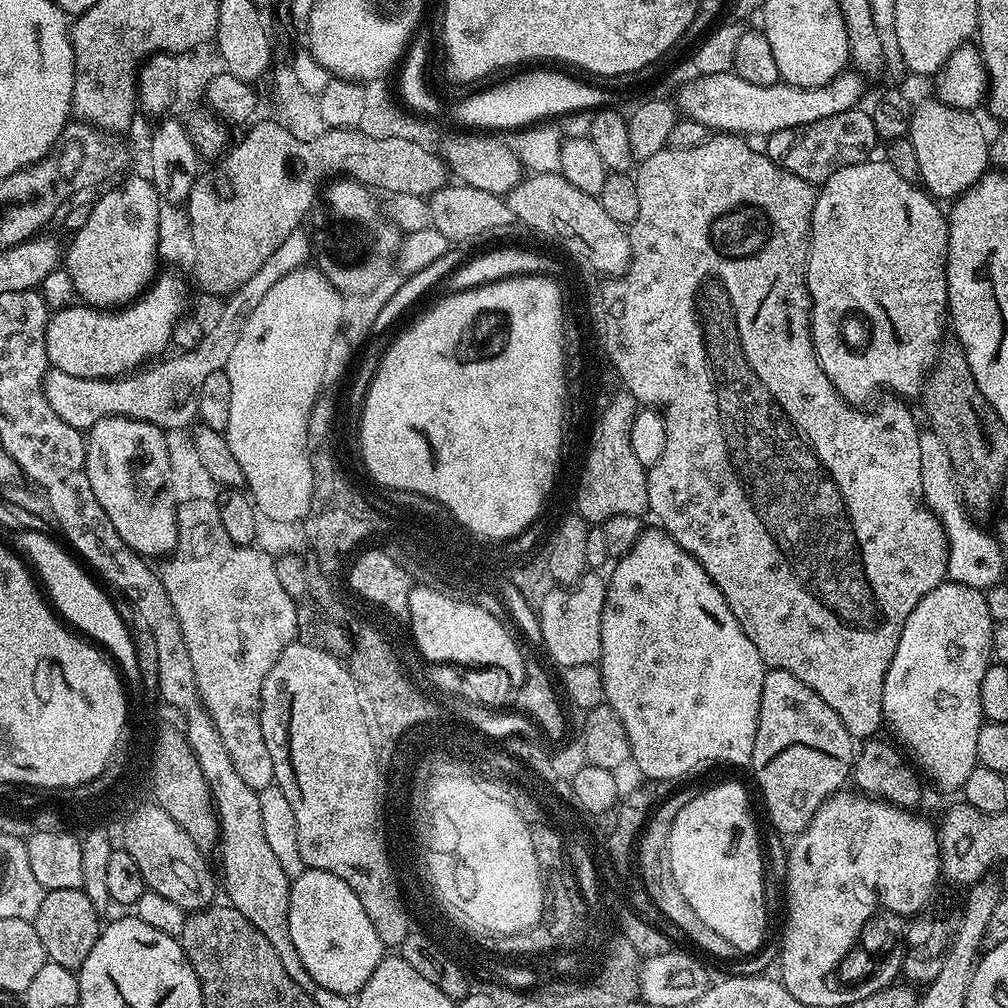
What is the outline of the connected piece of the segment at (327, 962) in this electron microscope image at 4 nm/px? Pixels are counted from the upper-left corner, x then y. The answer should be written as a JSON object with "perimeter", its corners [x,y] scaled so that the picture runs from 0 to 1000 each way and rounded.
{"perimeter":[[[303,861],[299,869],[290,873],[288,932],[300,950],[300,958],[308,962],[308,970],[315,978],[323,978],[323,982],[340,988],[356,986],[383,947],[371,915],[367,915],[363,903],[359,903],[359,895],[355,895],[355,887],[339,871],[314,861]]]}

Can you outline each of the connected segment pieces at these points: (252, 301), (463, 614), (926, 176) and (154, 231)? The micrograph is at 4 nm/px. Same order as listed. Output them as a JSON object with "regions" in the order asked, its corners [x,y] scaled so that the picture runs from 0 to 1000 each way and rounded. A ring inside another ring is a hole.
{"regions":[[[[296,225],[285,234],[284,240],[260,260],[259,266],[248,272],[244,280],[225,295],[218,314],[209,322],[205,322],[200,339],[187,349],[179,349],[168,357],[160,356],[150,363],[124,371],[118,375],[77,375],[73,371],[65,371],[62,367],[52,365],[44,373],[44,394],[50,403],[54,403],[54,411],[62,415],[62,419],[69,419],[69,423],[86,427],[106,413],[122,411],[131,413],[141,419],[149,419],[153,423],[168,426],[186,426],[189,417],[195,416],[196,391],[200,391],[200,382],[207,371],[223,368],[228,359],[228,351],[240,331],[240,323],[244,323],[244,315],[260,300],[264,288],[292,268],[303,265],[307,261],[310,249],[310,234]],[[163,357],[163,358],[162,358]],[[160,360],[160,361],[159,361]],[[152,364],[152,365],[151,365]]],[[[411,581],[407,585],[403,615],[409,618],[409,635],[414,645],[435,661],[459,661],[463,655],[480,655],[480,662],[496,659],[496,663],[504,663],[504,667],[508,667],[509,681],[520,676],[518,652],[502,623],[492,619],[490,612],[479,611],[470,603],[454,601],[449,595],[440,595],[421,581]]],[[[928,97],[910,102],[905,108],[905,120],[901,126],[900,138],[906,140],[911,149],[913,166],[912,182],[930,199],[947,199],[975,177],[981,170],[981,136],[976,136],[969,112],[964,109],[938,105]]],[[[146,174],[120,178],[116,187],[103,190],[79,226],[65,242],[62,262],[71,277],[74,293],[84,303],[114,308],[130,302],[156,273],[159,193]]]]}

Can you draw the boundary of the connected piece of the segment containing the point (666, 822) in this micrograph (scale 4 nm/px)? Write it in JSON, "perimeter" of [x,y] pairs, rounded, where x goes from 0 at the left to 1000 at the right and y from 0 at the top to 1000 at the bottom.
{"perimeter":[[[686,785],[671,786],[659,799],[656,797],[642,811],[633,830],[633,836],[629,841],[629,854],[631,853],[632,859],[635,860],[635,873],[639,876],[639,881],[643,884],[648,899],[669,920],[676,921],[696,943],[703,944],[704,947],[711,948],[714,952],[722,952],[725,948],[731,947],[730,940],[724,938],[724,935],[720,935],[720,931],[714,930],[709,923],[704,923],[704,919],[700,919],[700,915],[696,915],[696,911],[692,911],[692,907],[688,907],[685,895],[681,895],[680,889],[677,888],[677,883],[673,883],[673,875],[669,875],[669,863],[665,863],[665,819],[669,819],[669,812],[676,800],[685,796],[687,792],[688,787]]]}

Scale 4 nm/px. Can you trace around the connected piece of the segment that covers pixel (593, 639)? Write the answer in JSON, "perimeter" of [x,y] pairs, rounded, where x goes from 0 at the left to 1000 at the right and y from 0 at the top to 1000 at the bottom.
{"perimeter":[[[580,566],[572,579],[548,581],[534,602],[539,646],[557,664],[591,659],[595,653],[597,605],[603,599],[603,576],[587,566]]]}

